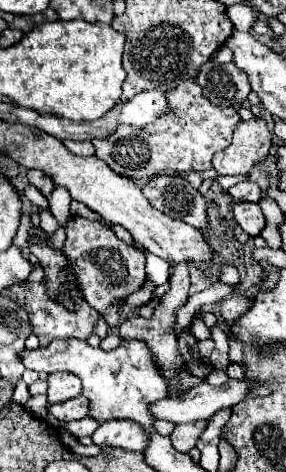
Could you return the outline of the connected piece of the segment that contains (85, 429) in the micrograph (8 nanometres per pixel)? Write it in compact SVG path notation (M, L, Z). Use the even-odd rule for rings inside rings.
M88 416L88 418L84 418L84 420L61 422L59 428L68 430L68 432L76 434L78 438L82 438L82 436L92 436L92 432L96 430L96 426L100 426L100 422L90 420L90 416Z

